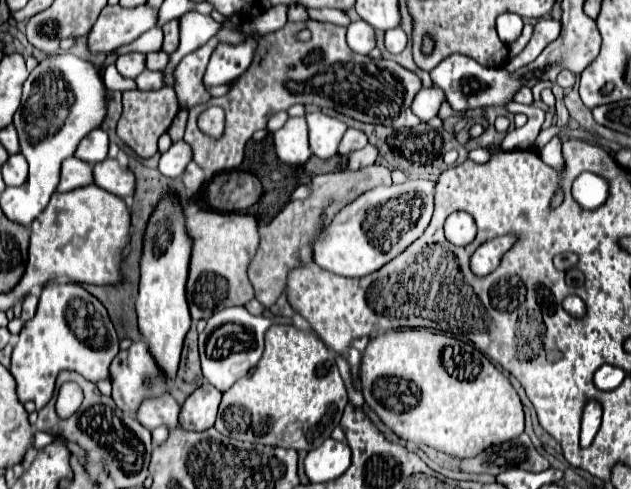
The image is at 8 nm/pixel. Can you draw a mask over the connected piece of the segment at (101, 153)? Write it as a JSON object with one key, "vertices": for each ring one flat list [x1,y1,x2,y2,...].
{"vertices":[[94,129,78,143,74,157,82,159,90,165,106,159,108,157,108,135,102,129]]}

